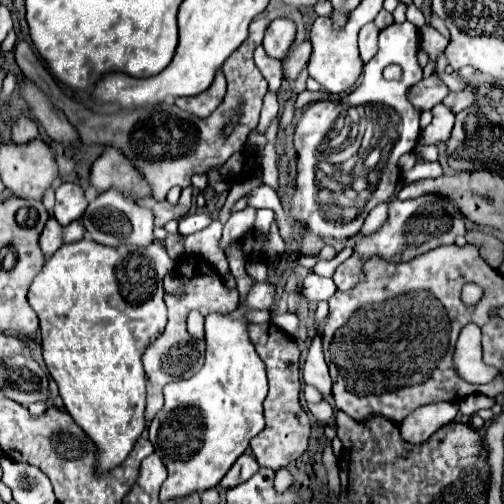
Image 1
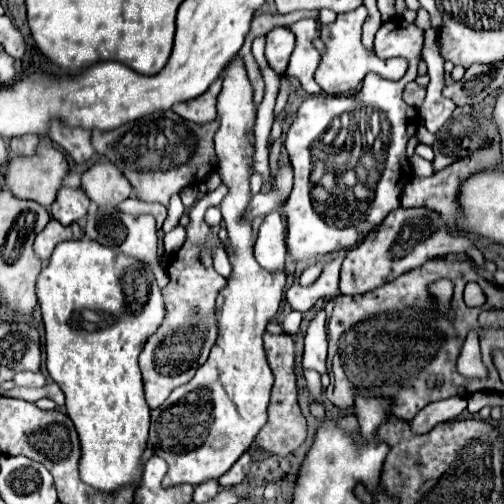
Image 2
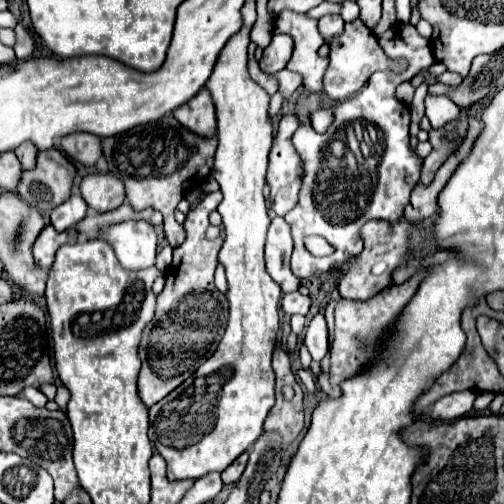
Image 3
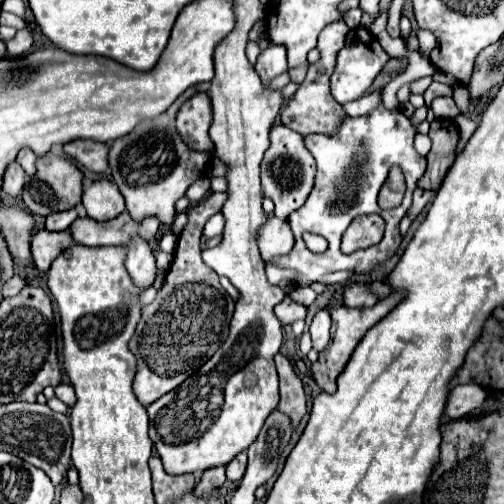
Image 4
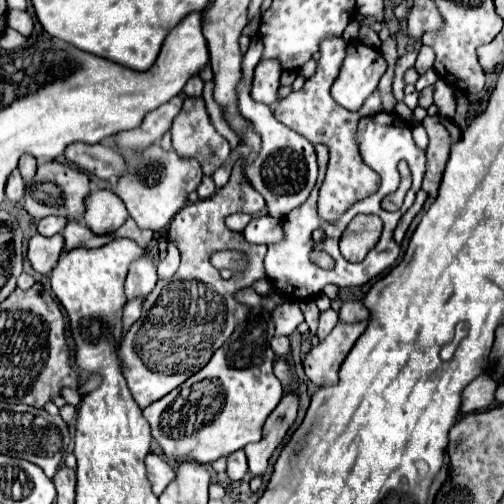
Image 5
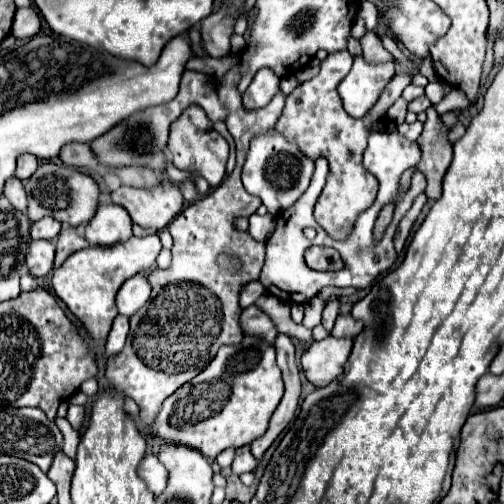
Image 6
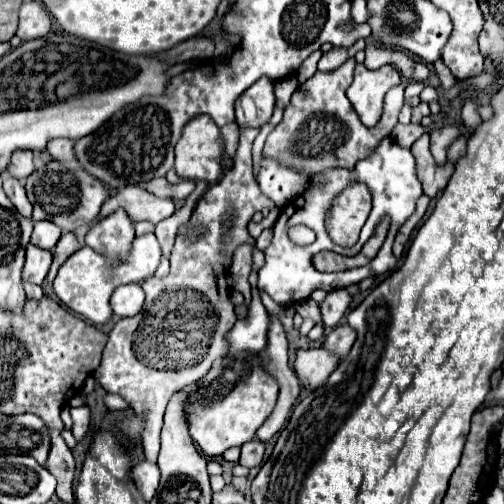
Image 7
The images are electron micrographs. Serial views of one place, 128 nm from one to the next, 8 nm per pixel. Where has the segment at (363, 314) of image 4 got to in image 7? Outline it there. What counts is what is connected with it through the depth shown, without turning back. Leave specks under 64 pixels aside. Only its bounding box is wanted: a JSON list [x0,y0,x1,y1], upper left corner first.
[294,348,338,390]

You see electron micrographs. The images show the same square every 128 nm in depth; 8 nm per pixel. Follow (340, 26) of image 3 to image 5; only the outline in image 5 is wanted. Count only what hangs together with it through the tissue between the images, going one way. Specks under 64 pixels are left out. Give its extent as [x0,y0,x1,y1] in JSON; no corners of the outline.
[274,38,380,222]

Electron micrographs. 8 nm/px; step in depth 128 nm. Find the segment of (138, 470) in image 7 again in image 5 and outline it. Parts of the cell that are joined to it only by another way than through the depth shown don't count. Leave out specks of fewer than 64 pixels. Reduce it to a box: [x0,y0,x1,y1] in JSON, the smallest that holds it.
[146,454,176,496]

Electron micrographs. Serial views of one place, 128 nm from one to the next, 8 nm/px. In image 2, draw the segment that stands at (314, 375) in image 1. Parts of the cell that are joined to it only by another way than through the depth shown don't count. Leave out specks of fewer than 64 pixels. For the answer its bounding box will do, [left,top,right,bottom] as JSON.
[304,312,328,374]

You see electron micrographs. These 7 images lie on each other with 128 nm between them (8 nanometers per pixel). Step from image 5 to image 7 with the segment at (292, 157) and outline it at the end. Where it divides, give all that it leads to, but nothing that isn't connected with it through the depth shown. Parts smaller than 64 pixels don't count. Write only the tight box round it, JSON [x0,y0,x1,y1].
[258,158,308,206]

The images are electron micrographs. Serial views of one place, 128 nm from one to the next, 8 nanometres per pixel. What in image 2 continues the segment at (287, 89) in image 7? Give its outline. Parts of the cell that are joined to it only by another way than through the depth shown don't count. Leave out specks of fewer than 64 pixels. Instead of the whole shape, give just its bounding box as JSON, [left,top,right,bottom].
[140,186,228,408]

